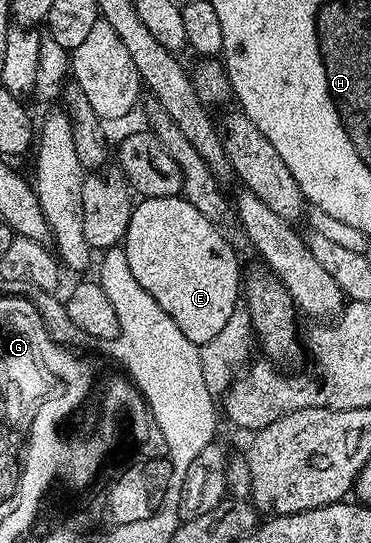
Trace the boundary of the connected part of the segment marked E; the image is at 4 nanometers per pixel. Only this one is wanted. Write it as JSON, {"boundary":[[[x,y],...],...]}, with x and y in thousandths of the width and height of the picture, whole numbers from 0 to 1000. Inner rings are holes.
{"boundary":[[[482,359],[385,363],[356,379],[342,435],[326,449],[380,532],[531,635],[585,621],[650,554],[644,477],[601,429]]]}

